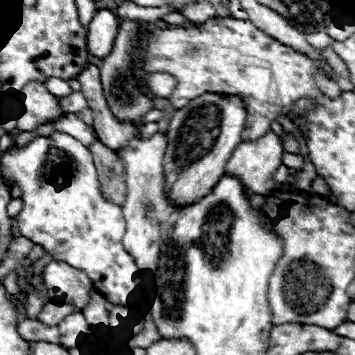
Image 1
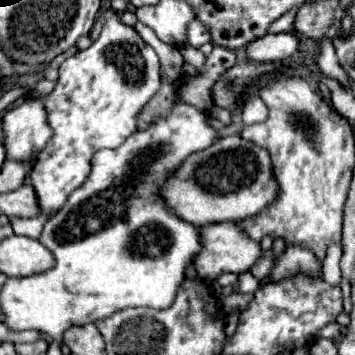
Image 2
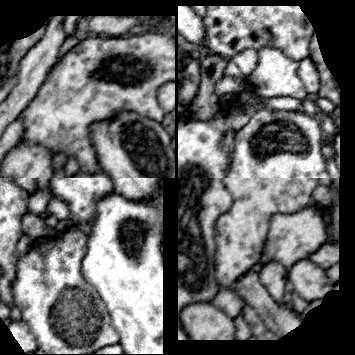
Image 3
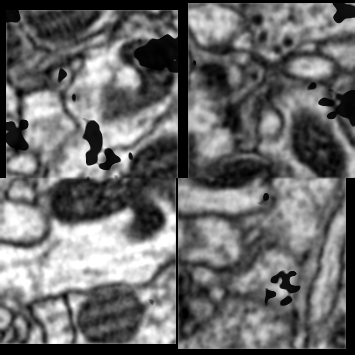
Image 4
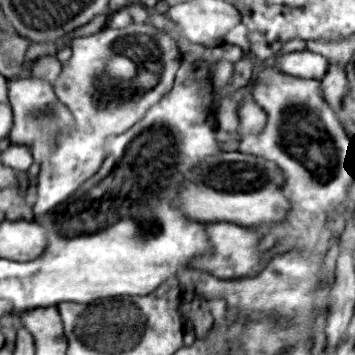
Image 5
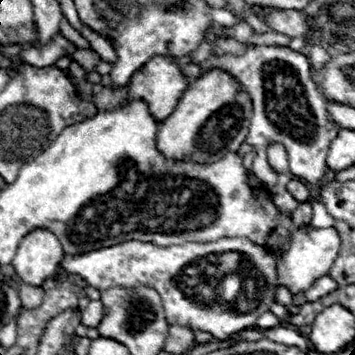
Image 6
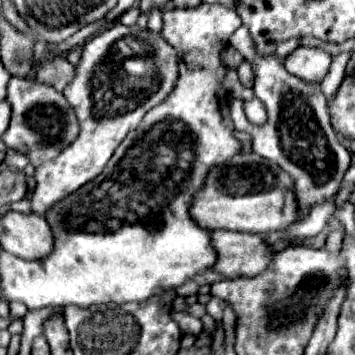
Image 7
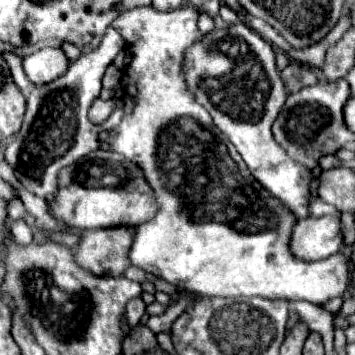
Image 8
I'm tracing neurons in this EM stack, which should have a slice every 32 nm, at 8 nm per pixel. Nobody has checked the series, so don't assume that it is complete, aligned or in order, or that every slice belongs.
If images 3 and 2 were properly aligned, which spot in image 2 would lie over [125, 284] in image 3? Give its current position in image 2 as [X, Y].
[126, 276]

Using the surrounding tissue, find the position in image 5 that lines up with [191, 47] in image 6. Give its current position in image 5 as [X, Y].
[291, 253]

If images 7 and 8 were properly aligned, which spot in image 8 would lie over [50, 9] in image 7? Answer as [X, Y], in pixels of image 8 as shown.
[306, 14]

